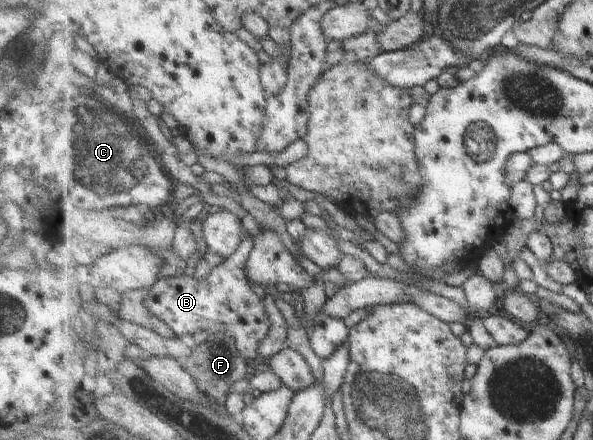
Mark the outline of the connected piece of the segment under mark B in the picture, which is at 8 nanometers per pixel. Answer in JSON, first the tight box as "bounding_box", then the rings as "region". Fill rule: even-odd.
{"bounding_box":[140,233,271,366],"region":[[[244,233],[244,240],[239,249],[221,264],[211,268],[206,278],[195,276],[158,277],[156,283],[140,293],[144,305],[161,320],[164,320],[176,336],[195,334],[205,330],[208,334],[224,332],[235,339],[236,348],[241,356],[257,366],[261,362],[259,342],[269,336],[271,320],[265,312],[263,300],[253,292],[247,282],[244,267],[254,247],[253,236]]]}

